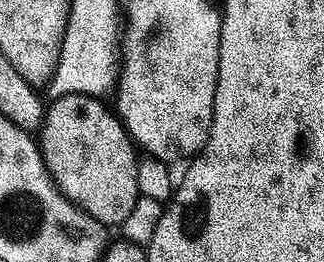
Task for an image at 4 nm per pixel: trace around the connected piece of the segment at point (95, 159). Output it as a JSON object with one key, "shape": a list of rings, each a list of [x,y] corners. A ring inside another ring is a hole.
{"shape":[[[83,94],[54,99],[46,107],[37,138],[43,152],[43,163],[64,196],[73,205],[93,215],[102,226],[114,228],[118,222],[125,221],[134,212],[135,205],[141,202],[137,184],[141,158],[119,115],[103,102],[102,97]]]}

